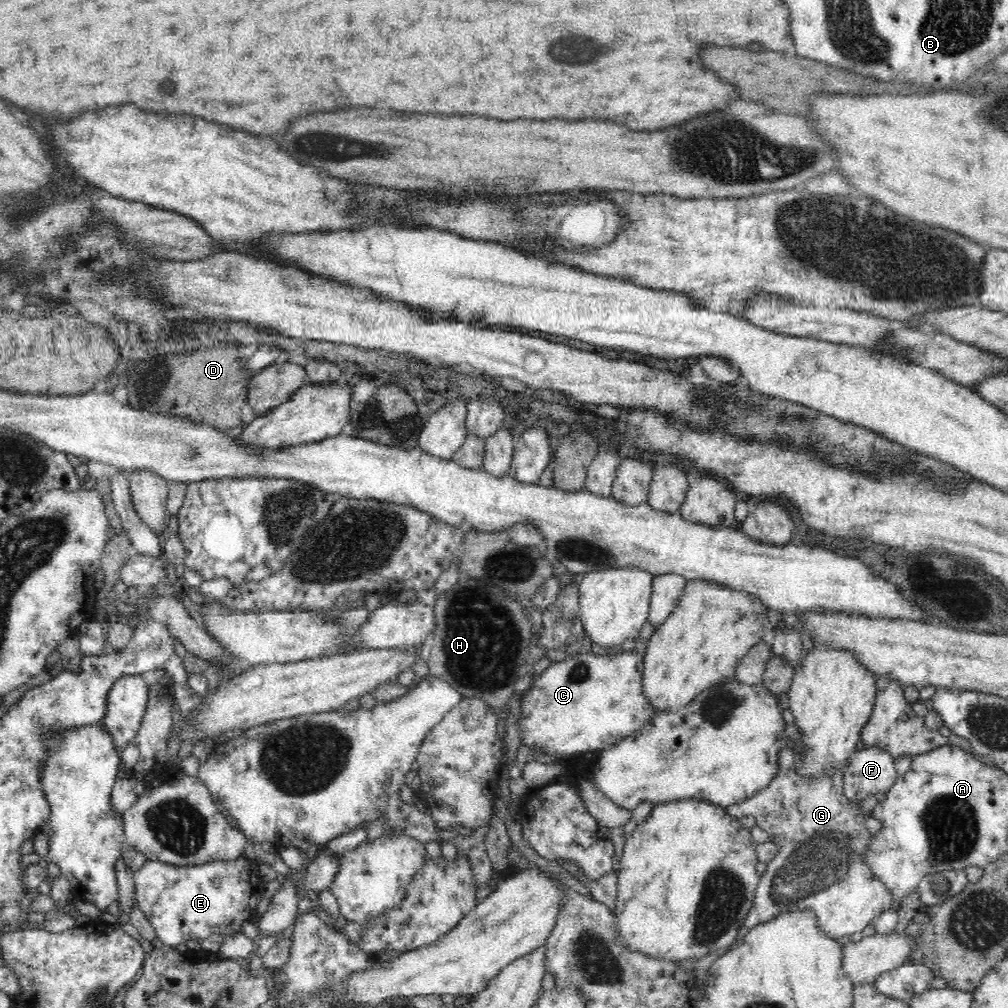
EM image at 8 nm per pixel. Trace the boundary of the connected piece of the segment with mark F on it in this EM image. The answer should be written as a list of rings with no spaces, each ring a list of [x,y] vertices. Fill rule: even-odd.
[[[882,748],[856,750],[843,768],[844,795],[862,801],[881,791],[887,793],[898,778],[895,765],[891,753]]]

